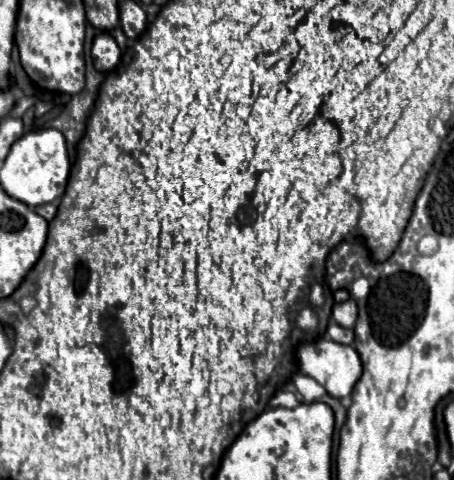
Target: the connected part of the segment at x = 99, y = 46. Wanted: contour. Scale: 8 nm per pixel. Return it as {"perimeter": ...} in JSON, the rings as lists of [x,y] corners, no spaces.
{"perimeter":[[[100,33],[92,45],[94,67],[100,73],[108,73],[120,65],[120,47],[110,33]]]}

